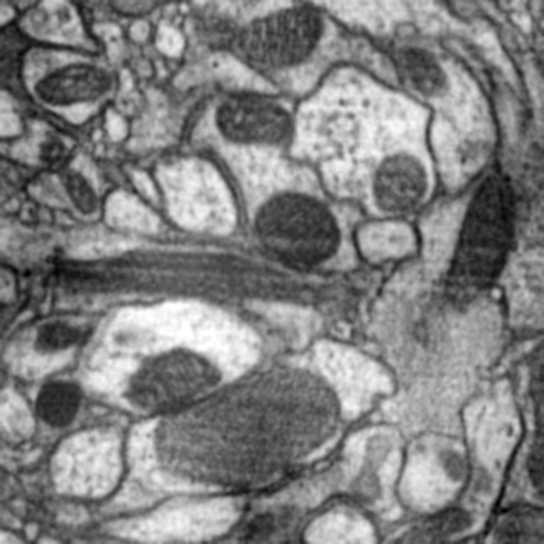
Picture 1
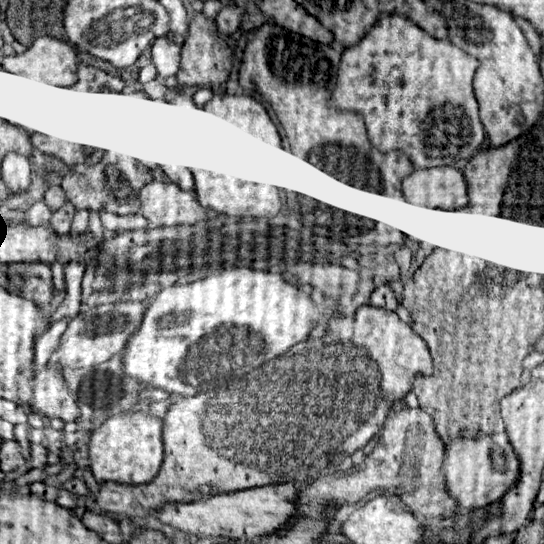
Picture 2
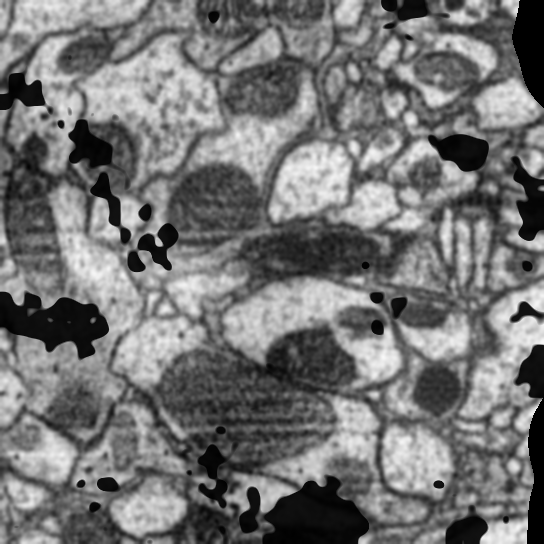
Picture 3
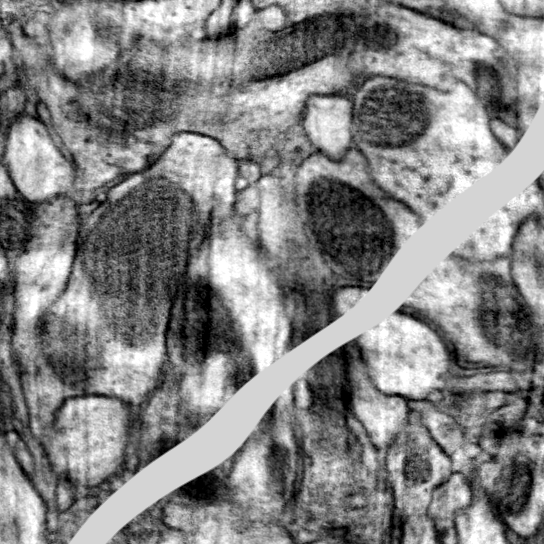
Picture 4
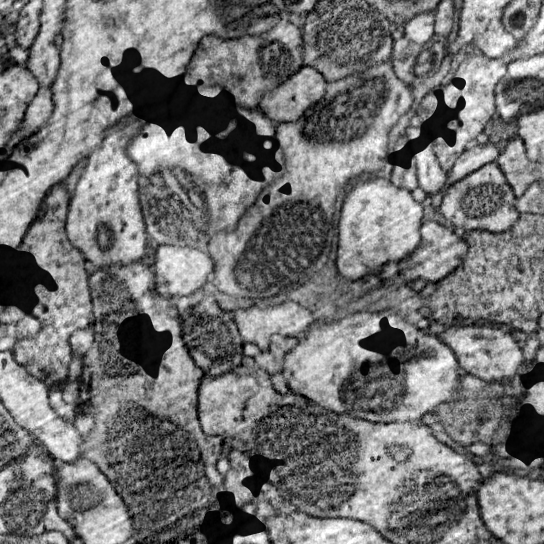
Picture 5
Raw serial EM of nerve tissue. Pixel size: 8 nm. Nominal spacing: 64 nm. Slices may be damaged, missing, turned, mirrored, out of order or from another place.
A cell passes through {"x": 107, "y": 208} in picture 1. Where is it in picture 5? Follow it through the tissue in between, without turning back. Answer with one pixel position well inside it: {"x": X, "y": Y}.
{"x": 440, "y": 252}

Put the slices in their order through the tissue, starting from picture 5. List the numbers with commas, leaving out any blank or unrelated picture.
5, 4, 3, 2, 1

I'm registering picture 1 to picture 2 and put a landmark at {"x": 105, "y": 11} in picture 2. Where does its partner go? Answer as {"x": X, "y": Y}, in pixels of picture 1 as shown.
{"x": 58, "y": 67}

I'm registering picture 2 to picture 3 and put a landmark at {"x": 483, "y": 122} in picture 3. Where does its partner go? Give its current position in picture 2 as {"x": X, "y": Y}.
{"x": 74, "y": 80}

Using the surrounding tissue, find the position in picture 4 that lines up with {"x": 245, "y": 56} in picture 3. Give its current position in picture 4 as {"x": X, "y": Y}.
{"x": 531, "y": 290}

